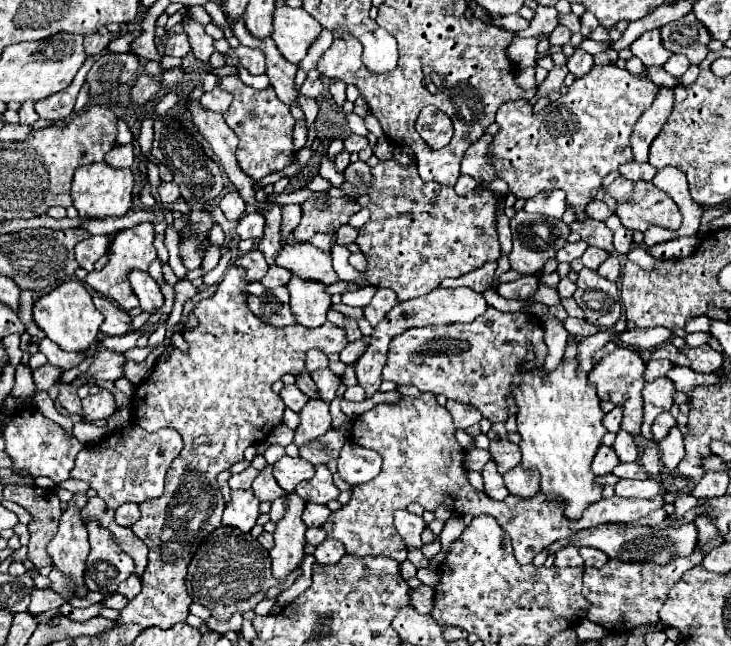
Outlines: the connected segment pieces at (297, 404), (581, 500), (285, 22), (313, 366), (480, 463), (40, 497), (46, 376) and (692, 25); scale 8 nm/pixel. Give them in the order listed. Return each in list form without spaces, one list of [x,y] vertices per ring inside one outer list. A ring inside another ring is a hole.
[[[289,384],[289,386],[283,386],[283,390],[279,392],[281,400],[285,402],[287,408],[291,408],[293,412],[301,412],[301,408],[307,404],[307,396],[295,386],[295,384]]]
[[[577,358],[573,360],[561,360],[561,364],[545,372],[541,366],[539,368],[523,368],[521,370],[521,384],[513,386],[513,398],[519,406],[517,412],[517,428],[521,434],[521,452],[523,460],[521,466],[525,468],[537,468],[541,474],[541,490],[547,496],[561,496],[565,500],[565,516],[571,520],[577,520],[581,512],[591,504],[601,500],[601,486],[595,484],[595,474],[591,470],[591,460],[597,454],[597,448],[601,446],[601,438],[607,432],[603,428],[603,412],[599,408],[599,398],[595,388],[587,380],[587,372],[579,370]]]
[[[277,6],[273,12],[273,34],[279,52],[291,64],[299,64],[307,54],[307,48],[321,32],[321,24],[303,8]]]
[[[309,350],[307,352],[307,372],[313,372],[313,370],[319,370],[319,368],[325,368],[327,366],[327,356],[319,350]]]
[[[469,448],[465,452],[465,468],[467,470],[475,470],[475,472],[481,472],[481,468],[485,466],[485,460],[489,456],[485,456],[485,450],[481,448]]]
[[[5,486],[3,496],[19,506],[23,506],[31,514],[31,522],[27,524],[31,540],[29,540],[29,560],[35,568],[53,566],[47,554],[47,542],[55,536],[57,524],[61,518],[59,498],[53,490],[43,490],[37,486]]]
[[[45,364],[32,370],[33,382],[41,390],[49,390],[49,388],[55,385],[55,382],[59,380],[59,376],[61,375],[62,370],[50,364]],[[35,372],[39,372],[39,374],[35,374]]]
[[[691,12],[683,20],[665,24],[661,28],[661,40],[669,52],[683,54],[691,64],[699,66],[707,56],[707,44],[711,42],[711,36]]]

